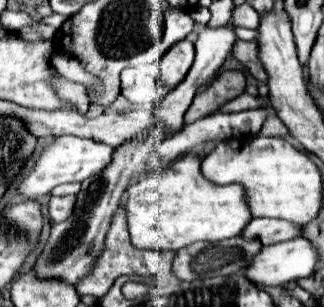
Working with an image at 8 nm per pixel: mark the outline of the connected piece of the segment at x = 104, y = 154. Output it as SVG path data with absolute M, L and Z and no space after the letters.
M59 136L53 140L51 146L47 146L35 158L31 157L25 162L23 170L16 178L17 196L35 200L39 194L49 194L55 186L63 182L83 182L89 176L107 168L107 164L111 164L113 160L113 154L115 154L114 148L107 144L99 144L95 140L87 140L79 136Z

